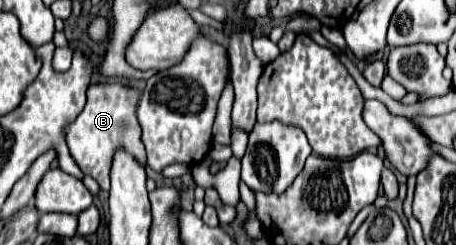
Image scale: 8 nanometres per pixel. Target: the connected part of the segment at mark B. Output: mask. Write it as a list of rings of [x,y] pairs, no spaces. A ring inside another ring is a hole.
[[[119,82],[91,84],[87,90],[87,104],[83,112],[67,128],[67,146],[71,150],[71,156],[75,158],[83,174],[89,174],[93,180],[97,180],[101,190],[109,190],[109,170],[113,162],[113,152],[117,152],[117,148],[125,148],[125,152],[133,154],[145,166],[146,151],[139,140],[141,128],[135,118],[135,108],[139,100],[141,90],[137,88],[123,86]]]

